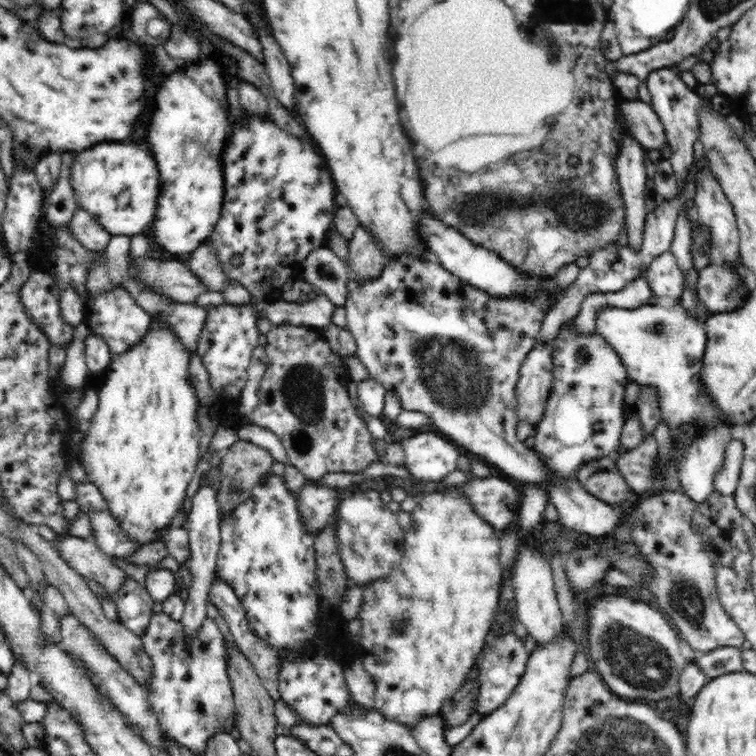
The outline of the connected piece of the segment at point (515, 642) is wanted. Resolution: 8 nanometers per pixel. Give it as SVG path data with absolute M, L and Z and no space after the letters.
M492 629L484 648L482 648L482 653L479 655L480 658L474 666L474 671L470 674L470 677L480 683L480 692L474 702L474 713L484 716L502 706L510 698L510 694L518 686L518 682L526 670L526 662L529 658L529 653L524 649L524 642L514 632L495 633L496 631Z

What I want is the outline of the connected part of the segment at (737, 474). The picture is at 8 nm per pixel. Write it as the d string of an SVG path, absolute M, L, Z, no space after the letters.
M733 437L726 446L724 464L715 479L715 491L722 495L733 496L738 488L742 476L741 464L744 456L744 444L741 440Z

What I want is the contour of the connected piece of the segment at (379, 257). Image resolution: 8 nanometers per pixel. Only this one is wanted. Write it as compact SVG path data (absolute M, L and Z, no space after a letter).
M359 225L352 240L349 241L347 264L353 280L372 280L378 278L382 268L388 263L385 252L379 247L377 238L371 232Z

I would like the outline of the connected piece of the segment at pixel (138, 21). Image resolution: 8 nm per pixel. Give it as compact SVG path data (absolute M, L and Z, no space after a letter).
M136 2L136 7L132 8L131 13L131 32L134 39L147 46L158 46L163 44L168 38L168 33L163 33L158 36L151 37L148 35L148 24L150 20L158 18L167 22L166 16L162 15L151 3Z

